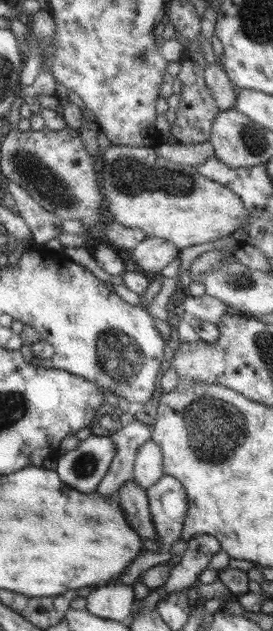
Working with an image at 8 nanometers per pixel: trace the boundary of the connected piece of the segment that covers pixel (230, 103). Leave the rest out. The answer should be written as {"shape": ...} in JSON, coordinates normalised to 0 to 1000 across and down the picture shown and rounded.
{"shape":[[[762,101],[747,124],[788,157],[788,163],[810,174],[842,174],[868,163],[868,138],[839,125],[832,114],[788,101]]]}

